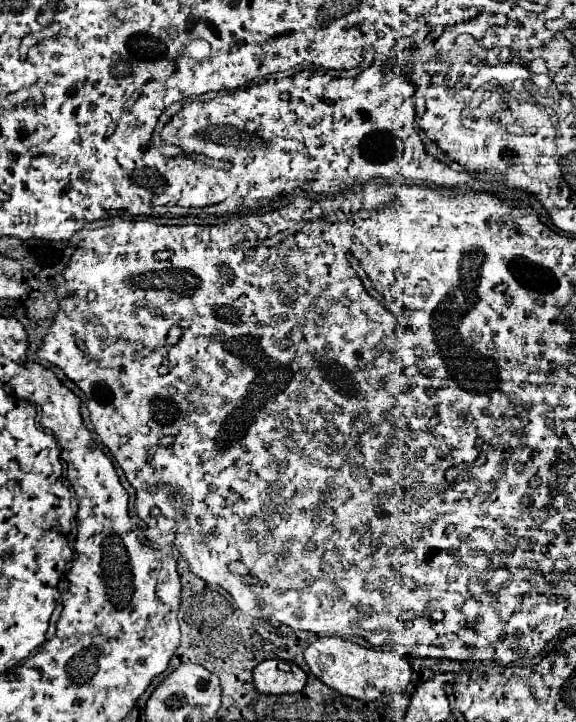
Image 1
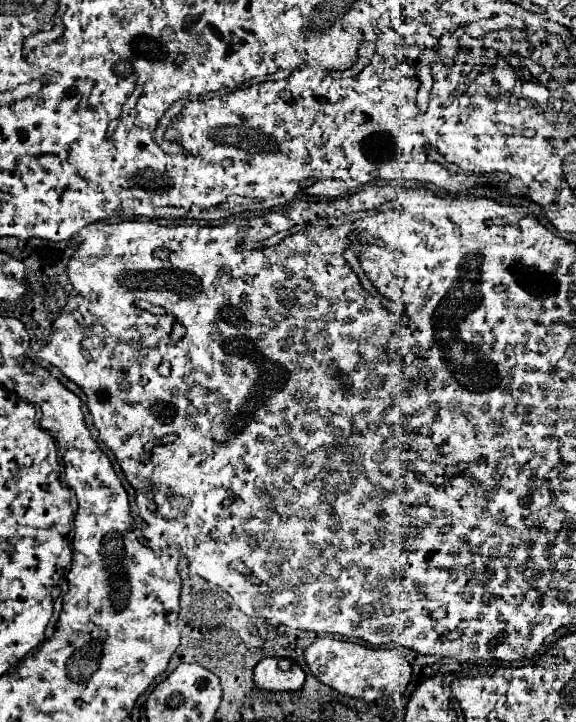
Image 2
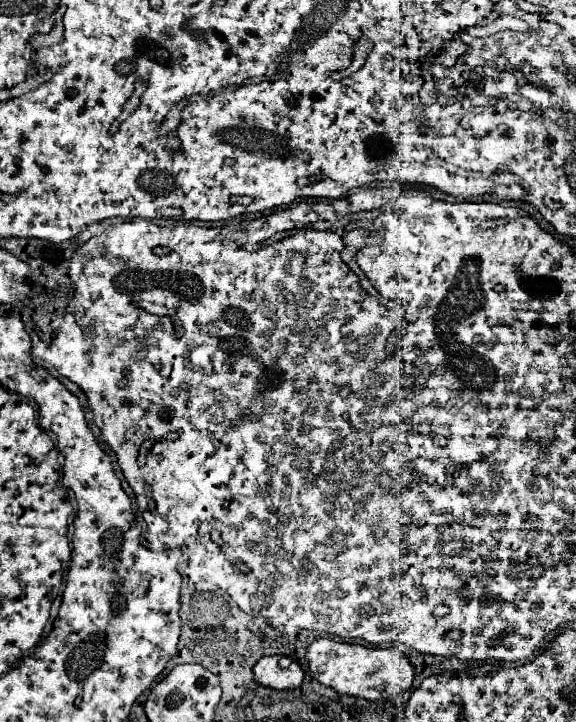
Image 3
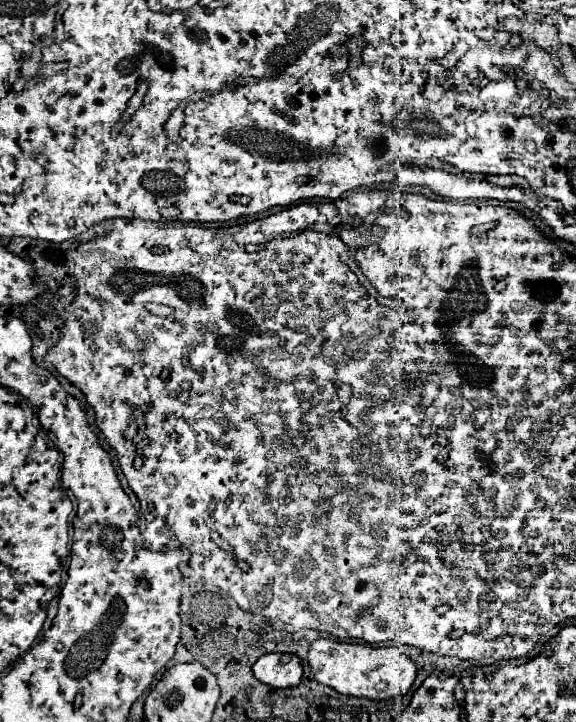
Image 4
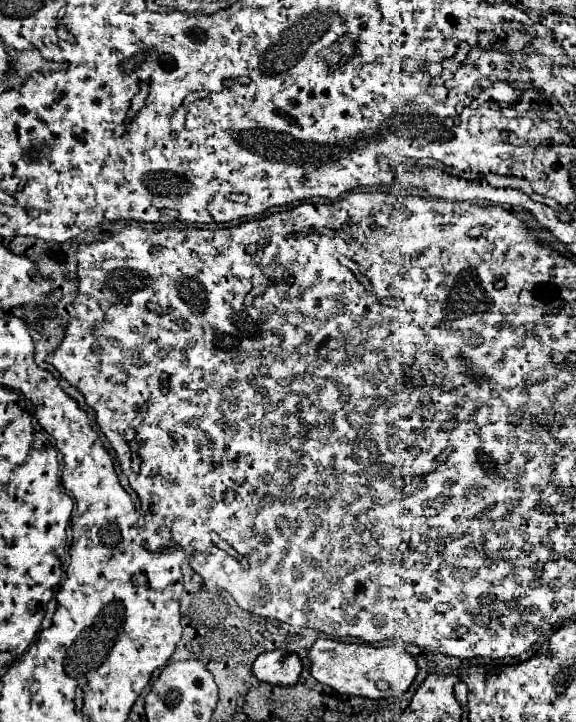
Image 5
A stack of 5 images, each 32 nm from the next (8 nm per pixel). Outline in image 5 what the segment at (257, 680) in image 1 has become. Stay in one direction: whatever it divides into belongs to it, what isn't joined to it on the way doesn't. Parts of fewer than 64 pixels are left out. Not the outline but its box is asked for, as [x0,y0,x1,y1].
[254,650,302,686]

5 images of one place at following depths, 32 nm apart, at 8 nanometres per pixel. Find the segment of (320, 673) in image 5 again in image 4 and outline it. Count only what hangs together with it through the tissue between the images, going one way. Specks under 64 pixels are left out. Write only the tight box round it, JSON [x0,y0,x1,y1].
[308,638,416,700]

